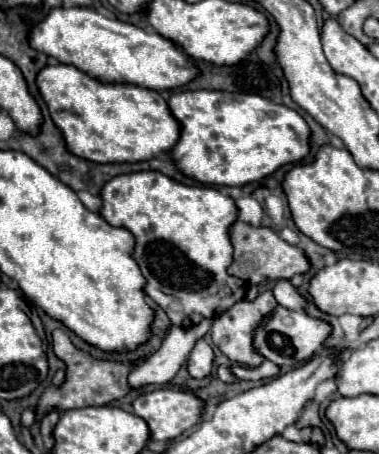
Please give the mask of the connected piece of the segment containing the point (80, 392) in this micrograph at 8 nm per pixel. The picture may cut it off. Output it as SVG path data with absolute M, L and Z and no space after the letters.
M55 330L53 332L53 350L55 354L67 364L67 380L63 386L55 388L49 386L43 396L37 402L35 408L35 424L31 428L33 438L39 434L39 426L41 426L41 418L45 414L49 414L51 410L71 410L71 408L85 408L85 406L105 406L117 398L123 398L129 392L127 386L127 374L129 374L129 364L127 362L109 362L109 360L93 360L89 354L77 350L69 336L63 330Z

